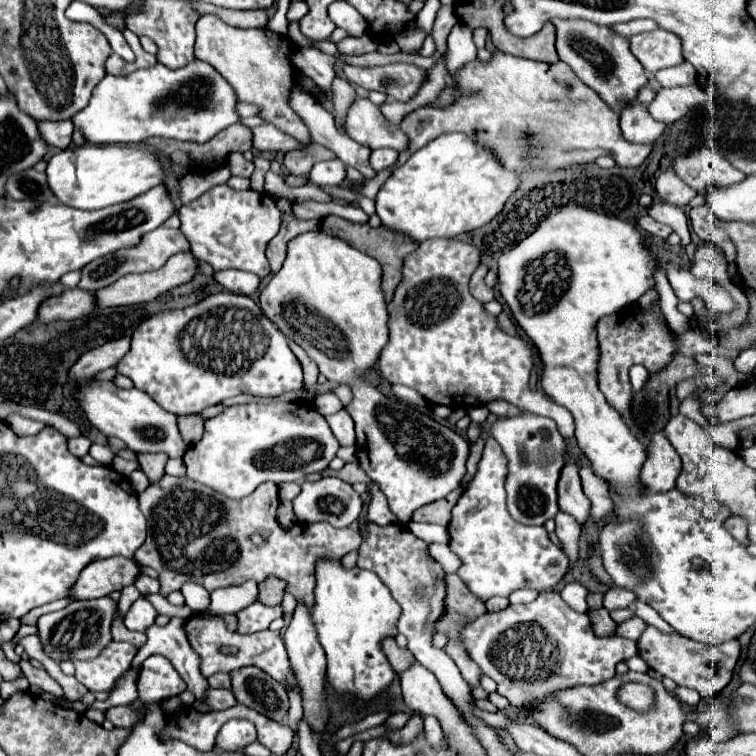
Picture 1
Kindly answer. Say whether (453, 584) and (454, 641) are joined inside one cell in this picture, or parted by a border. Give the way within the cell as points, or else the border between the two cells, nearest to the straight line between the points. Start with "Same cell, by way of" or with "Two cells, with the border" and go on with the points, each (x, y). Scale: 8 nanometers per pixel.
Same cell, by way of (452, 613)

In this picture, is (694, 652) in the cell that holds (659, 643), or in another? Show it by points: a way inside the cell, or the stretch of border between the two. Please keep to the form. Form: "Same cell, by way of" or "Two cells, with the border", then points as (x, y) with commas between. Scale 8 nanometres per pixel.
Same cell, by way of (691, 655)

